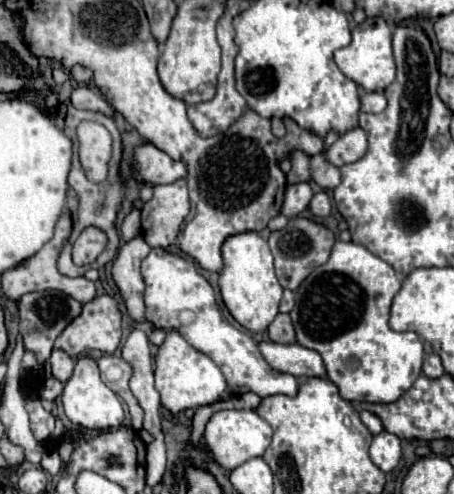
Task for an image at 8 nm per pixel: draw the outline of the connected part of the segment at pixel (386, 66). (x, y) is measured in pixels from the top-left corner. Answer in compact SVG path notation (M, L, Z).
M370 17L362 23L358 23L352 29L352 43L348 47L342 47L334 53L334 61L340 67L340 71L356 81L366 91L378 91L382 93L396 77L396 65L392 55L392 31L388 23L382 17Z

